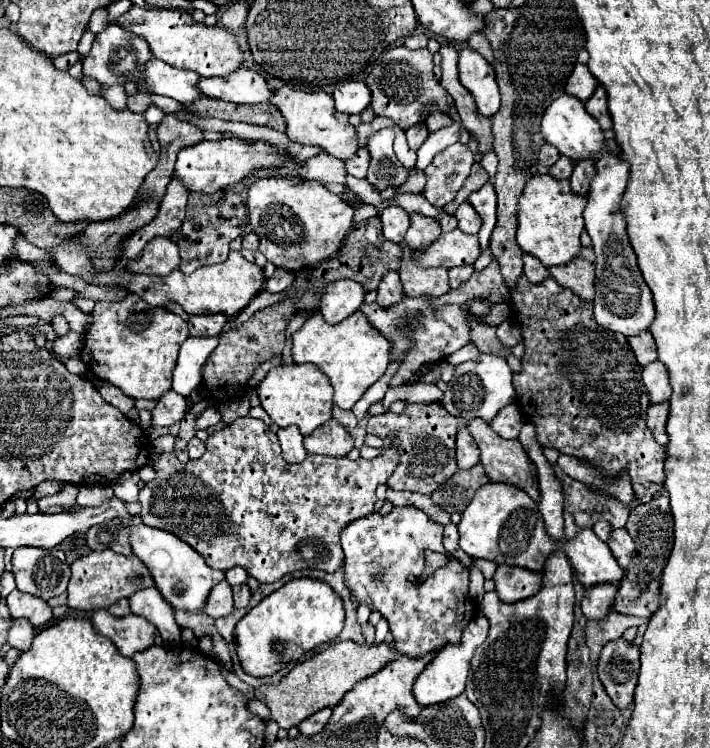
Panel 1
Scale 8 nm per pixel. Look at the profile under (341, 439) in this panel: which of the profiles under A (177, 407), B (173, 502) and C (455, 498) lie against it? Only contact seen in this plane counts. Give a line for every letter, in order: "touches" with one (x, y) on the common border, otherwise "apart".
A: apart
B: touches (326, 455)
C: apart

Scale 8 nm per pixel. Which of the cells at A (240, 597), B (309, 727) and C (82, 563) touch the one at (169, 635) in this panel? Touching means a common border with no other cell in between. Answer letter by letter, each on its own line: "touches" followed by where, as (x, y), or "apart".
A: apart
B: apart
C: touches (141, 589)

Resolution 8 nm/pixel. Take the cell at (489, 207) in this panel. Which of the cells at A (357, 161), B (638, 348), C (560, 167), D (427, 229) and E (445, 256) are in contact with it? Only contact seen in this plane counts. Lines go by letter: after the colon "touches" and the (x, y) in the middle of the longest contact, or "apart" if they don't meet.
A: apart
B: apart
C: apart
D: apart
E: touches (479, 242)

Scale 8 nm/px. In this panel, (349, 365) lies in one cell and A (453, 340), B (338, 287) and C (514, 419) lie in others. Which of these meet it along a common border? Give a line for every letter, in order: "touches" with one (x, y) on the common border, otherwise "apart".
A: touches (366, 318)
B: touches (336, 323)
C: apart

